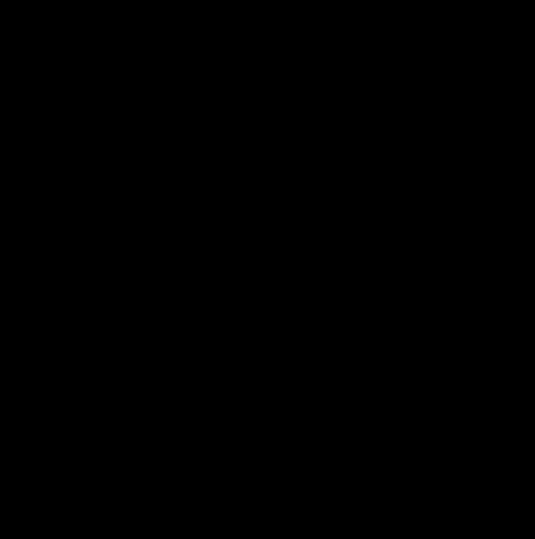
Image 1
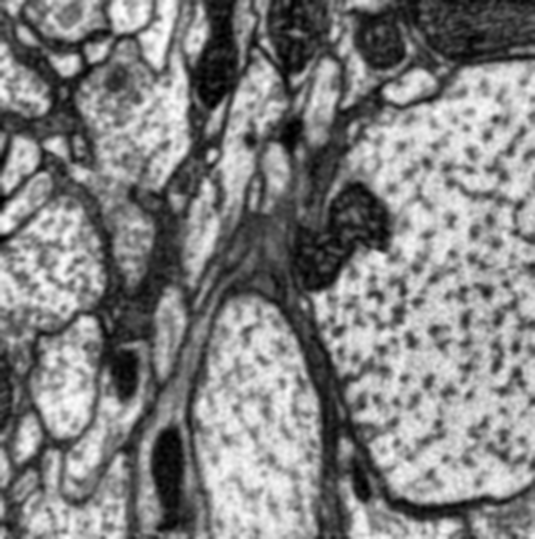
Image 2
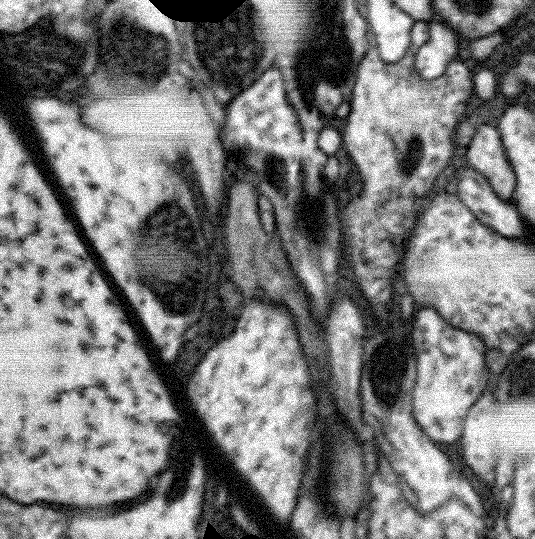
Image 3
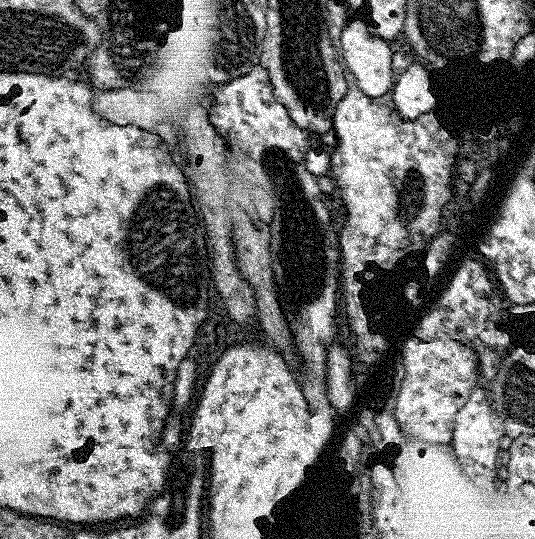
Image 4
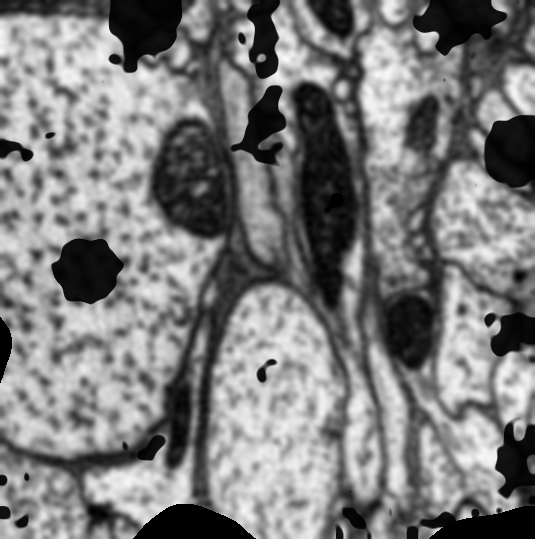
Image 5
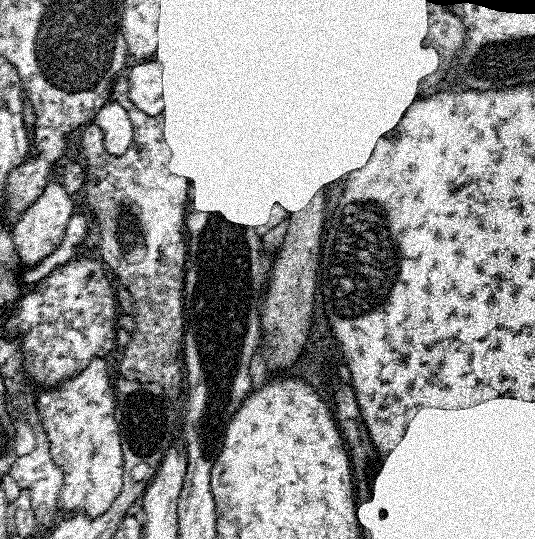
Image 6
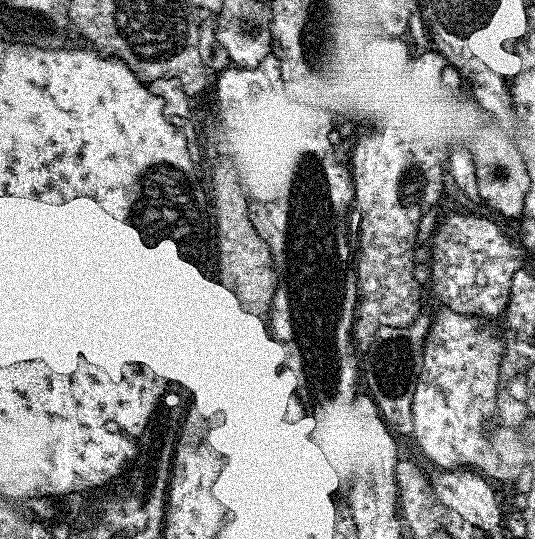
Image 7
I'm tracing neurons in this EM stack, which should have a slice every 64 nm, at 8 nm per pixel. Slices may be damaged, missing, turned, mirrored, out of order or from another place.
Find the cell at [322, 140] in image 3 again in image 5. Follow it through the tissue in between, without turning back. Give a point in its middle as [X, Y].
[344, 88]

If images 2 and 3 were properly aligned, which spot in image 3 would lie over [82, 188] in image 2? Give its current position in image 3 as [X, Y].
[428, 186]

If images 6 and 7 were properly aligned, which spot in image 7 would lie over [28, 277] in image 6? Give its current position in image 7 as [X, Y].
[514, 222]

